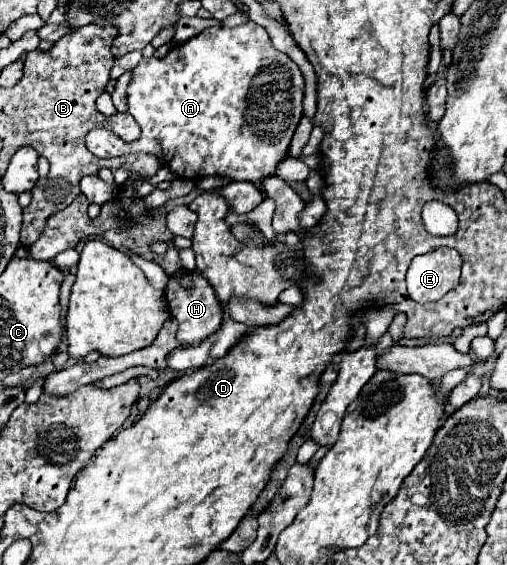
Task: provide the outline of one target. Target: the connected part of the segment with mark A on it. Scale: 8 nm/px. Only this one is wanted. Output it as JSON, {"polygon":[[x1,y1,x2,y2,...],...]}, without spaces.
{"polygon":[[249,20,235,28,207,28,191,40,173,46,165,58,143,58,133,70,127,104,131,116,141,126,139,140,125,142,105,128,95,128,87,134,85,142,99,158,115,158,129,152,153,154,181,180,197,182,207,176,219,176,231,182,253,182,261,188,263,180,275,176,277,166,289,154,291,138,303,116,303,90,301,70,271,44,263,26]]}

